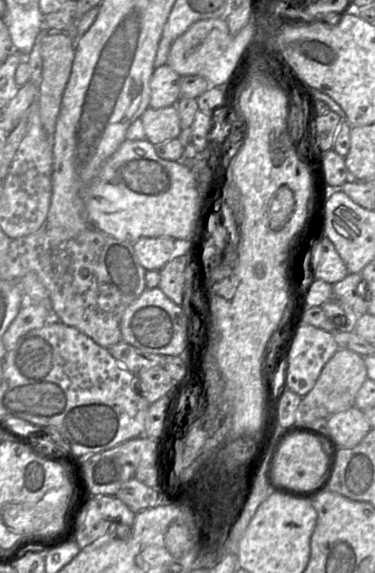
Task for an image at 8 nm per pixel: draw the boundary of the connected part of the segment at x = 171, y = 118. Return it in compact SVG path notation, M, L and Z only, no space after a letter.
M175 105L161 109L146 109L140 117L146 140L153 145L177 138L181 131L180 118Z

